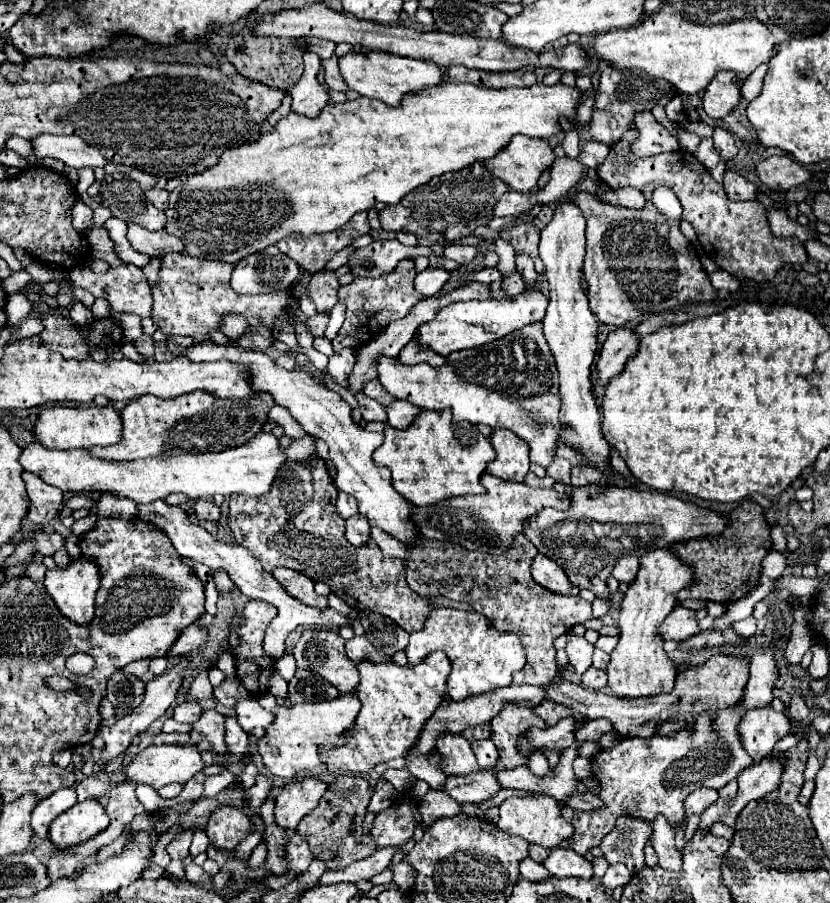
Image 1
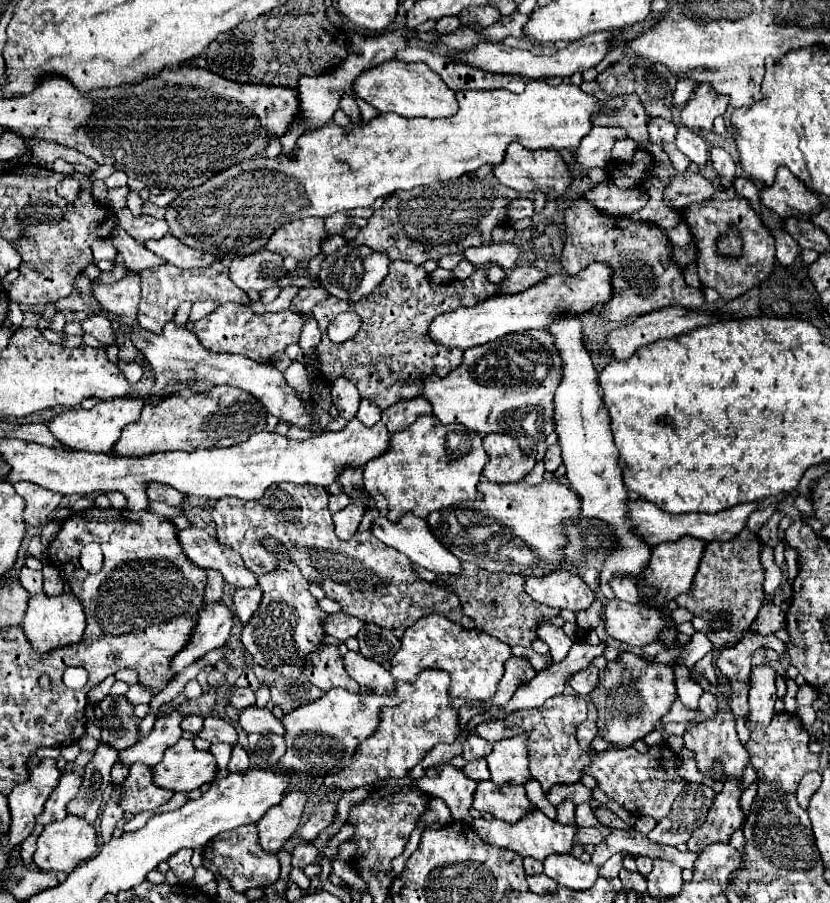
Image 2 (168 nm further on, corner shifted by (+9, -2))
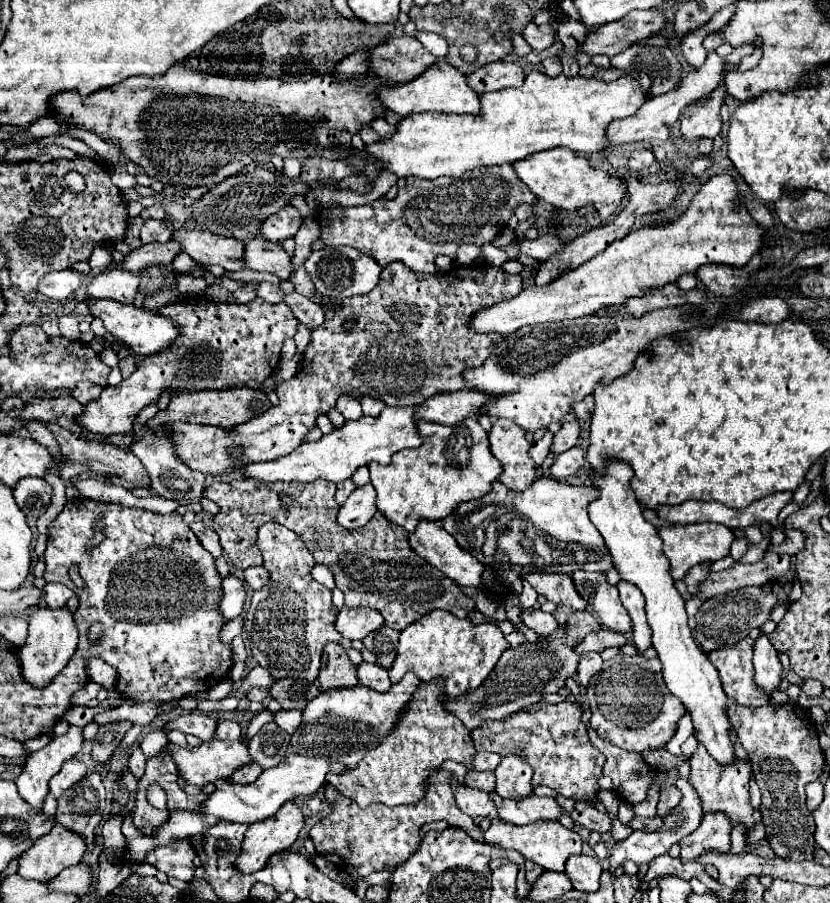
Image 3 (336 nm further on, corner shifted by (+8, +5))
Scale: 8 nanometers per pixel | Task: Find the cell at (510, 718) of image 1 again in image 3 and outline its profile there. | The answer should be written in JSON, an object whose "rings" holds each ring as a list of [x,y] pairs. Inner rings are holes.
{"rings":[[[504,755],[500,765],[494,771],[496,775],[496,793],[500,797],[522,799],[532,793],[532,767],[524,763],[518,755]]]}

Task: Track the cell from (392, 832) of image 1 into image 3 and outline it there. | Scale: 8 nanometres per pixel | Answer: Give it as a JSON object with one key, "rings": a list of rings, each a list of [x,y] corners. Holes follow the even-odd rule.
{"rings":[[[438,771],[426,783],[428,795],[424,795],[420,803],[410,803],[404,807],[384,807],[382,803],[372,803],[372,807],[362,809],[358,803],[352,803],[352,799],[344,795],[334,795],[332,813],[310,829],[310,839],[314,841],[316,853],[350,875],[370,875],[384,869],[394,871],[400,863],[404,863],[418,849],[420,827],[430,821],[448,819],[450,825],[464,829],[472,839],[484,841],[482,829],[474,823],[474,819],[464,815],[456,807],[450,781],[452,775],[448,771]]]}

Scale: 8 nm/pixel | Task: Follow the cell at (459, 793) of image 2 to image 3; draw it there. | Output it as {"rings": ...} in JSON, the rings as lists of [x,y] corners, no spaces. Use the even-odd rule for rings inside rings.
{"rings":[[[456,781],[452,783],[452,791],[454,791],[456,805],[460,807],[462,813],[470,817],[492,817],[492,819],[498,817],[490,795],[484,795],[484,791],[476,791],[474,787],[460,785]]]}

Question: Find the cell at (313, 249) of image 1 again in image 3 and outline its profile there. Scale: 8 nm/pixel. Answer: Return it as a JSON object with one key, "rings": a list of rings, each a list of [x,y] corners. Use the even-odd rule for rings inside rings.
{"rings":[[[284,207],[282,211],[270,215],[264,221],[260,233],[262,233],[262,237],[270,239],[272,243],[282,243],[288,237],[294,237],[296,231],[302,227],[302,223],[304,223],[304,219],[298,209]]]}

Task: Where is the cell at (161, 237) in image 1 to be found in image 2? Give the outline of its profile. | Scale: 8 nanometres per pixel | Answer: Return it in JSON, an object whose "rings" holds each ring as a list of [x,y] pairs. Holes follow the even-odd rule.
{"rings":[[[167,234],[167,236],[163,236],[161,240],[155,240],[155,242],[145,242],[145,248],[149,248],[157,256],[165,258],[169,264],[175,264],[179,268],[197,268],[197,266],[207,268],[213,262],[221,260],[219,256],[205,254],[201,250],[193,250],[193,248],[185,246],[173,234]]]}

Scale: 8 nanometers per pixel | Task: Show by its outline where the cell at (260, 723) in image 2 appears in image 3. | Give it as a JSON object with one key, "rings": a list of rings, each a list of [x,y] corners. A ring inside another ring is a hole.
{"rings":[[[280,709],[280,711],[272,713],[272,715],[274,715],[274,723],[276,723],[280,729],[284,729],[286,733],[294,733],[296,727],[300,725],[300,717],[302,717],[298,709],[290,709],[290,711]]]}

